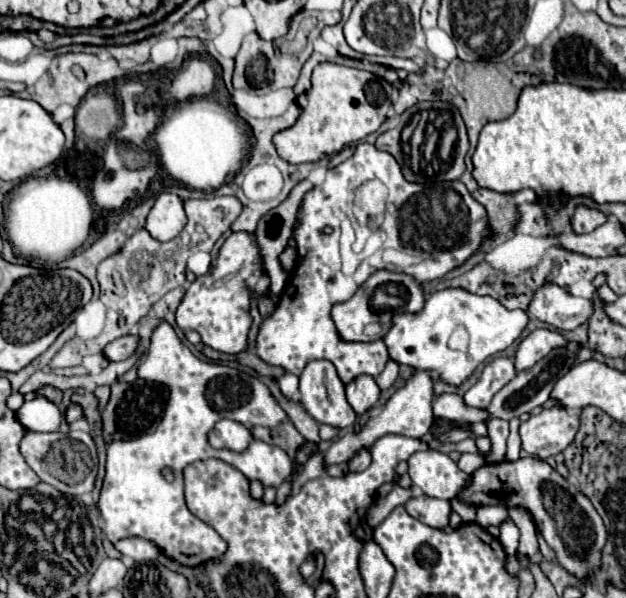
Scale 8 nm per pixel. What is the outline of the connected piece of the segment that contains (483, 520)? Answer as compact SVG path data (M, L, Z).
M478 507L476 509L476 523L480 527L488 525L500 525L508 517L506 507Z

